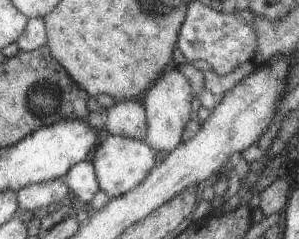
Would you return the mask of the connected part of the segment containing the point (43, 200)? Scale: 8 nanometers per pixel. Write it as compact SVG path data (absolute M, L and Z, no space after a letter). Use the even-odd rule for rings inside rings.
M64 176L30 184L16 192L19 205L17 217L20 217L24 211L36 211L53 203L58 204L62 201L68 203L68 194L70 193Z

